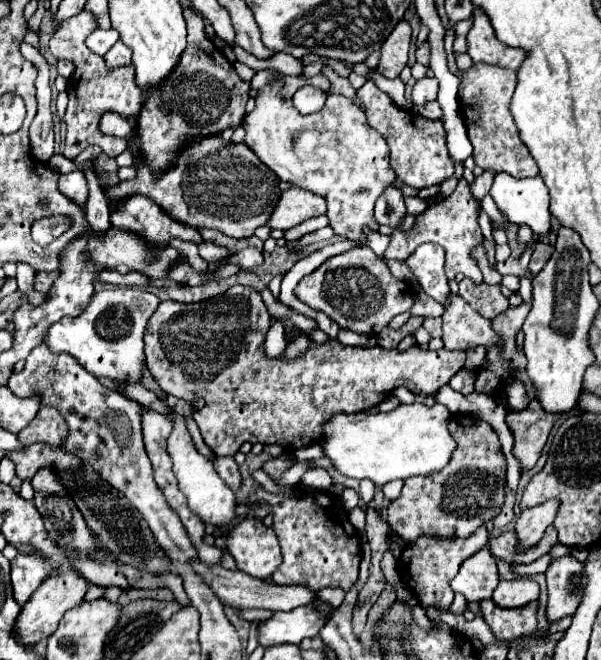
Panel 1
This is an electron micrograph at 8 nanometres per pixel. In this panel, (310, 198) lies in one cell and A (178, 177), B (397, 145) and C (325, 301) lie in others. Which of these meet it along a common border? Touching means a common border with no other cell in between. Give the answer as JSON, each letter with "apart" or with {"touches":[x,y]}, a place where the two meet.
{"A":{"touches":[274,210]},"B":"apart","C":"apart"}

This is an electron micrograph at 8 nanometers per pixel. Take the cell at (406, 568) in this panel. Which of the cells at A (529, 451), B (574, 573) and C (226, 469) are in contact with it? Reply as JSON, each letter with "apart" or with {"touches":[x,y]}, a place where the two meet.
{"A":"apart","B":"apart","C":"apart"}

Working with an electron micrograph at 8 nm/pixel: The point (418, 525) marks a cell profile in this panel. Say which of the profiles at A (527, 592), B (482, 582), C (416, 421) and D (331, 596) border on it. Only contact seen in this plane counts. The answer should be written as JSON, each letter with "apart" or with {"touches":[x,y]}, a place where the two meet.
{"A":"apart","B":"apart","C":{"touches":[449,459]},"D":"apart"}

